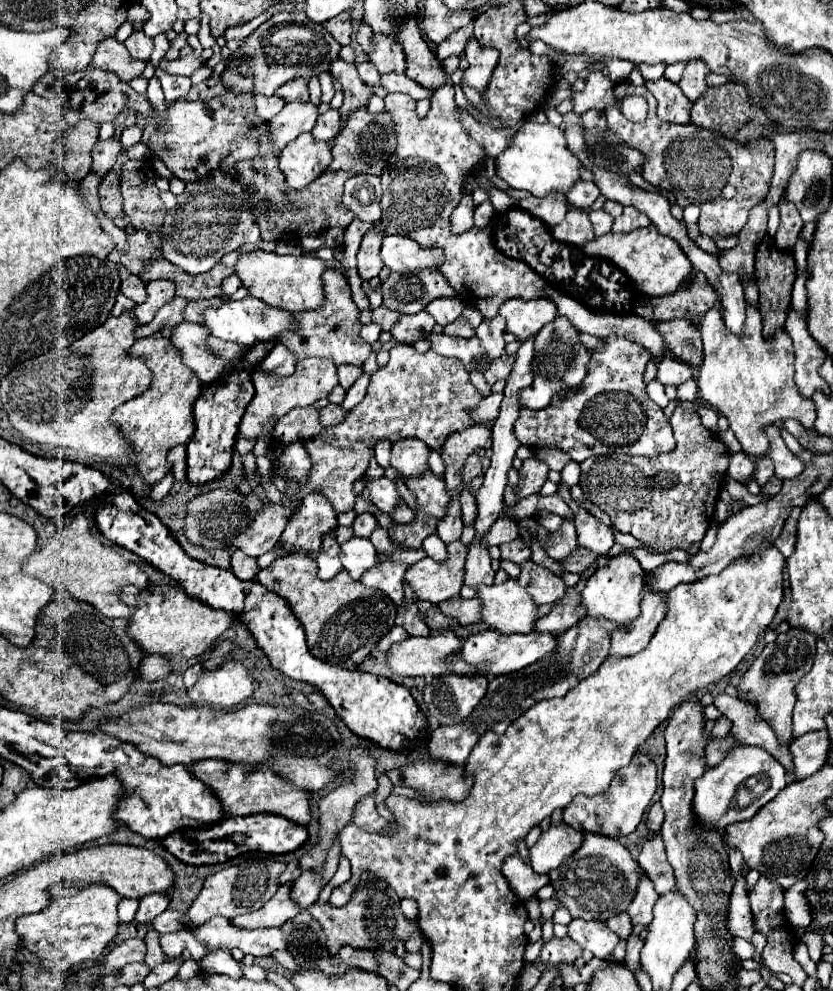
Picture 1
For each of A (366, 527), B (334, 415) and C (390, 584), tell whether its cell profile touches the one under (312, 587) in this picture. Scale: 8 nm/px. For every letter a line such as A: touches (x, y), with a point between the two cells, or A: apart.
A: apart
B: apart
C: touches (380, 590)

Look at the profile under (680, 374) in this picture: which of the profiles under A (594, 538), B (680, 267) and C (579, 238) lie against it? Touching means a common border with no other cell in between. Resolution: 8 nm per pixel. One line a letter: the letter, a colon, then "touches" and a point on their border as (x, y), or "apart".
A: apart
B: apart
C: apart

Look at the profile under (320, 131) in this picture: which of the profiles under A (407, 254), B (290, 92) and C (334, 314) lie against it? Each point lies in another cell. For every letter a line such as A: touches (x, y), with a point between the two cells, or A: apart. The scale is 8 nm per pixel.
A: apart
B: apart
C: apart

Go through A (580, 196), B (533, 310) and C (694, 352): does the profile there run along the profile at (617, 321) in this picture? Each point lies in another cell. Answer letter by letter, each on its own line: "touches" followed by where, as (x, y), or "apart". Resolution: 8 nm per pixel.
A: apart
B: touches (553, 304)
C: touches (661, 336)

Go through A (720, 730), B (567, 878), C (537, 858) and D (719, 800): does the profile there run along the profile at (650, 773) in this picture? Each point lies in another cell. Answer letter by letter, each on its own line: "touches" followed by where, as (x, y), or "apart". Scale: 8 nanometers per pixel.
A: apart
B: touches (600, 834)
C: touches (572, 826)
D: apart

